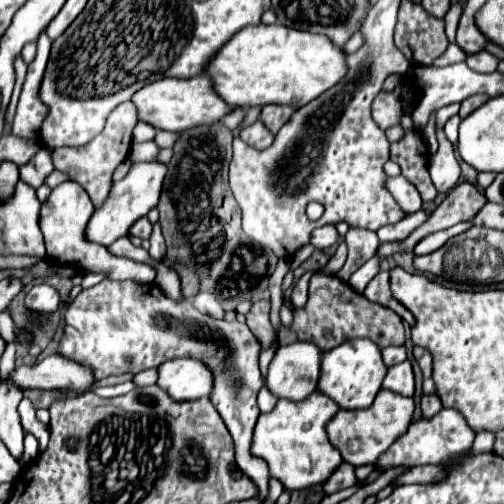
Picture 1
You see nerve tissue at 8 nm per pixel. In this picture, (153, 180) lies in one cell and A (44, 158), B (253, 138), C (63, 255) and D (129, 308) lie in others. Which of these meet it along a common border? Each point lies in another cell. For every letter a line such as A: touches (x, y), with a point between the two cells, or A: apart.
A: apart
B: apart
C: touches (86, 236)
D: apart

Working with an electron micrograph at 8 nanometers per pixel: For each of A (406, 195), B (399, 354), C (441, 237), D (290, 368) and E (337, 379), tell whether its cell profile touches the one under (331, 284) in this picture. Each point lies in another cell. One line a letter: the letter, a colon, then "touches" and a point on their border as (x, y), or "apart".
A: apart
B: touches (392, 345)
C: apart
D: touches (303, 341)
E: touches (354, 339)

